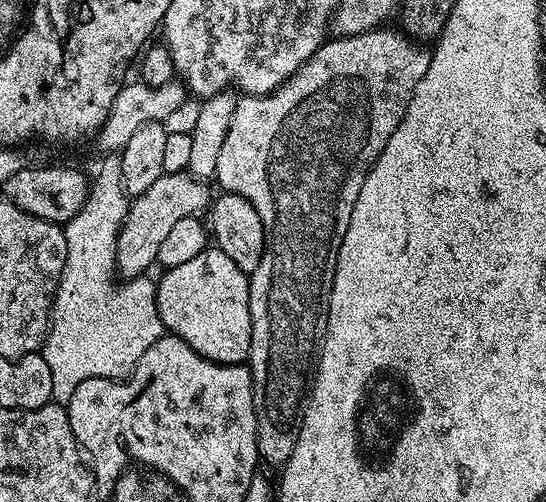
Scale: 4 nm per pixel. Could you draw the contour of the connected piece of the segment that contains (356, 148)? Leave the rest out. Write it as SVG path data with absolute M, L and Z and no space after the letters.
M379 27L373 29L371 33L361 33L355 37L334 37L323 41L322 46L314 52L312 59L305 61L291 77L285 81L278 89L273 89L271 93L265 93L259 97L251 97L242 95L238 97L238 105L234 109L232 115L232 123L228 127L228 133L224 135L224 143L220 146L220 155L216 158L216 171L214 177L223 186L225 192L235 193L244 199L248 199L248 203L252 203L252 207L256 207L256 215L260 215L260 223L264 223L264 255L260 259L260 267L256 267L254 273L249 274L250 279L250 314L252 315L252 343L250 344L250 360L248 368L252 375L252 383L254 384L254 414L256 415L256 423L258 424L258 456L263 462L271 461L275 467L281 466L292 455L292 451L296 447L296 439L300 435L300 427L302 426L302 410L306 404L308 390L312 385L312 374L316 369L316 358L320 352L320 342L324 336L326 328L326 316L328 315L328 307L330 306L330 292L332 291L332 279L336 271L336 259L340 251L340 243L342 236L348 231L348 223L352 219L352 207L356 203L356 199L360 195L360 187L364 187L364 179L368 175L370 168L376 163L376 159L380 155L380 151L384 151L384 143L388 143L388 139L392 139L392 131L396 131L396 127L400 127L400 119L404 119L404 111L408 107L408 103L412 99L412 95L416 91L416 83L420 83L420 79L424 75L424 71L428 71L430 66L431 50L425 44L419 43L417 40L411 39L405 32L399 31L397 28Z

